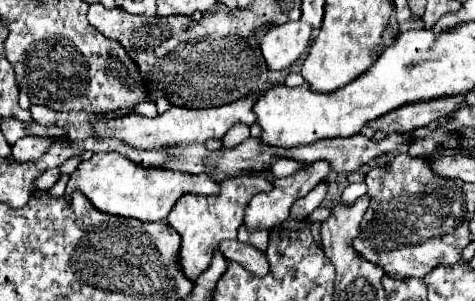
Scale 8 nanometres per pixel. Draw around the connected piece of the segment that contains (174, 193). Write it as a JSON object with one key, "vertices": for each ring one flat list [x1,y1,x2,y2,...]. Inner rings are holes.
{"vertices":[[94,153,92,159,84,159,70,175,70,181,64,191,66,203,72,201,74,191,84,193,90,203,104,213,134,217,140,221,164,221,172,211,174,203,184,193,216,195,218,183,210,175,186,175,166,169,146,169,118,153]]}

